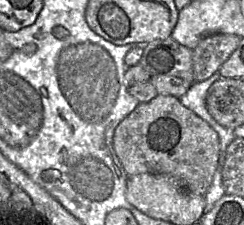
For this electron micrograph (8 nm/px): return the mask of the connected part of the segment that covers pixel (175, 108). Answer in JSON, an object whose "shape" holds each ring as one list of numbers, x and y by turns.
{"shape":[[160,94,149,102,140,103,117,125,113,148,129,177,143,173,170,175,178,179,187,190,201,196,205,196,212,184,220,155,220,141,215,130,186,108,178,98]]}

